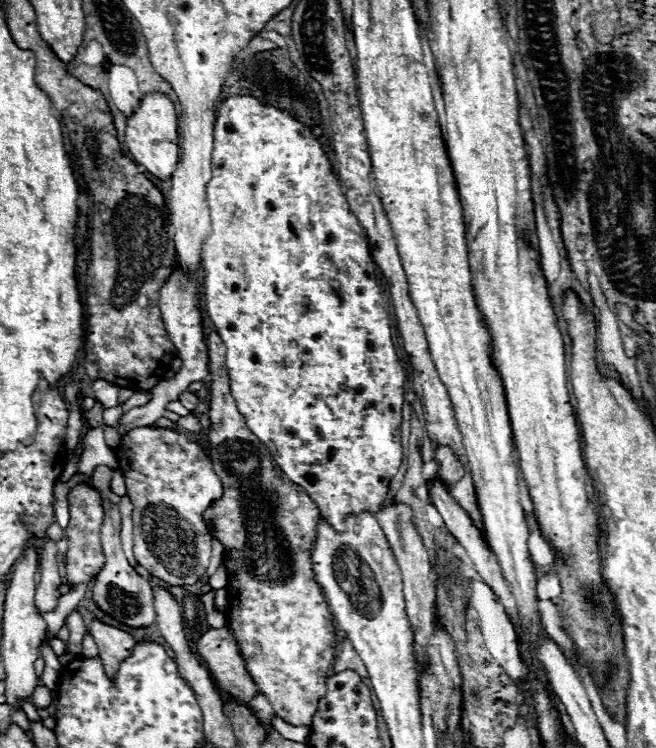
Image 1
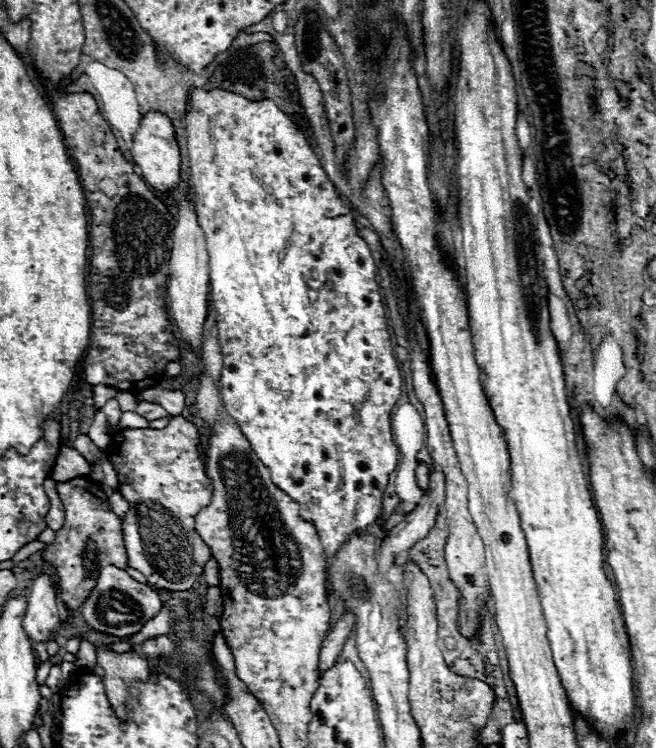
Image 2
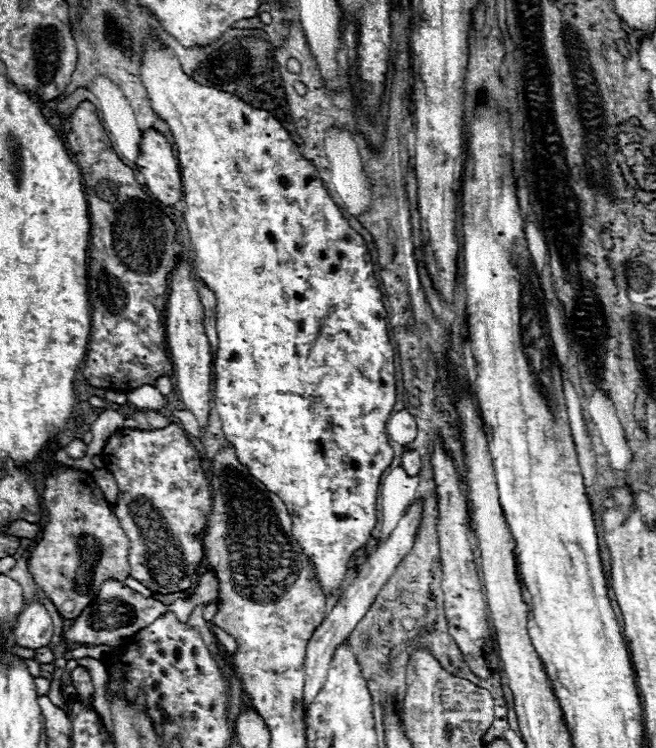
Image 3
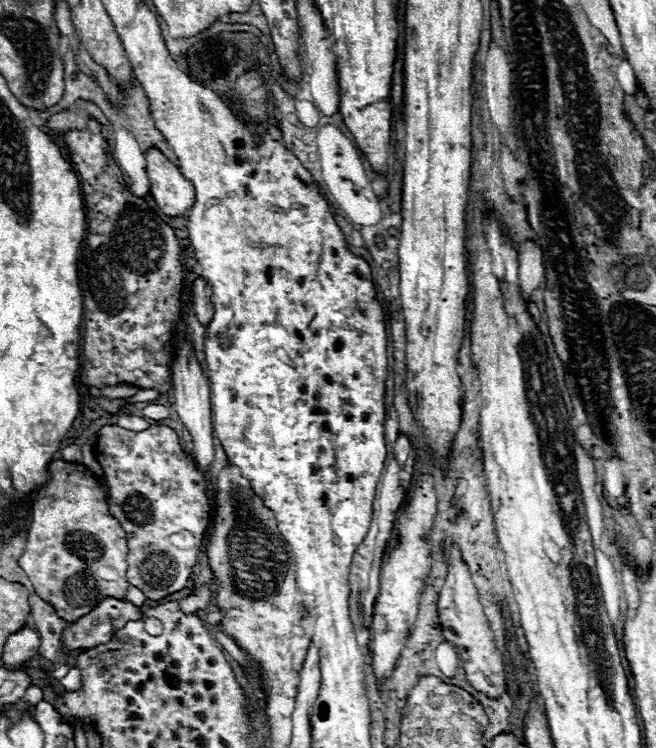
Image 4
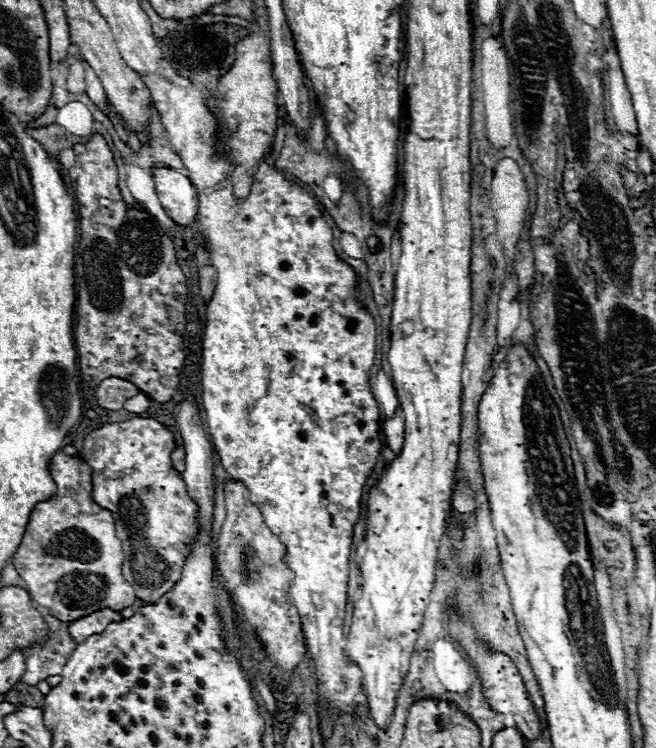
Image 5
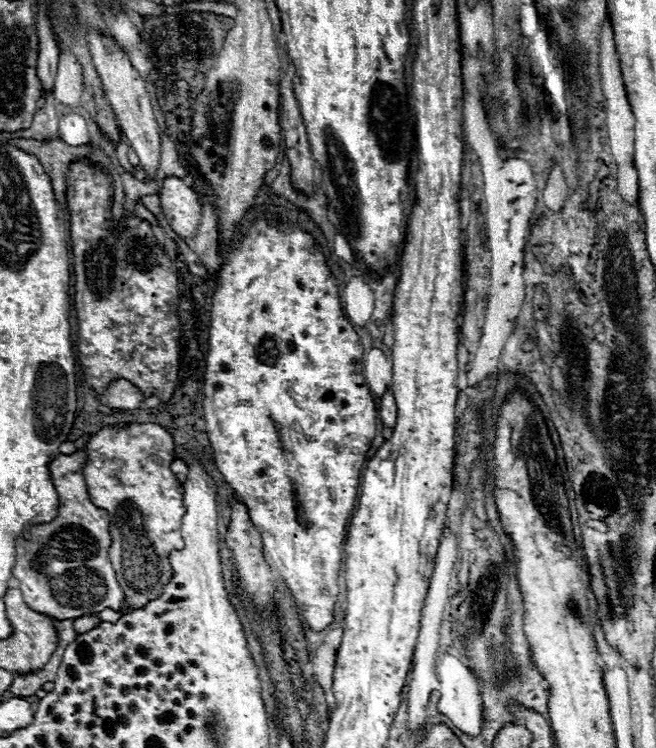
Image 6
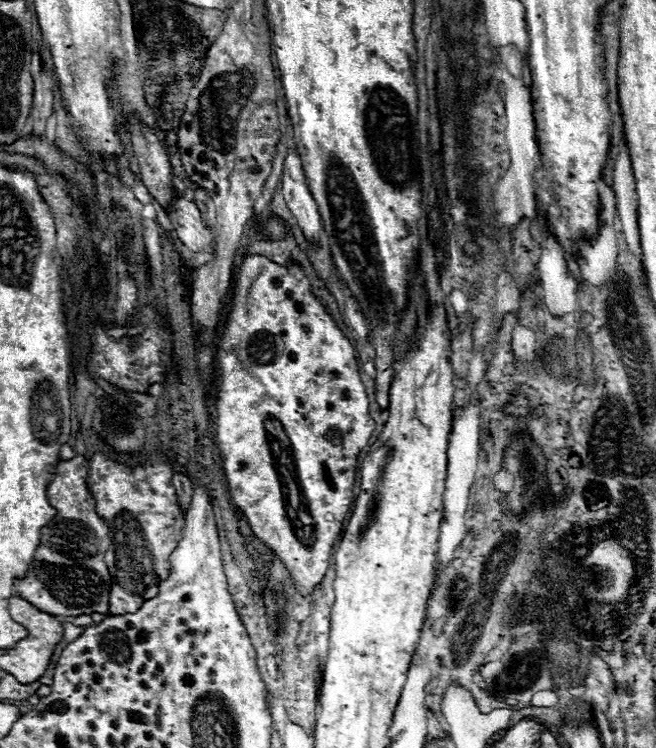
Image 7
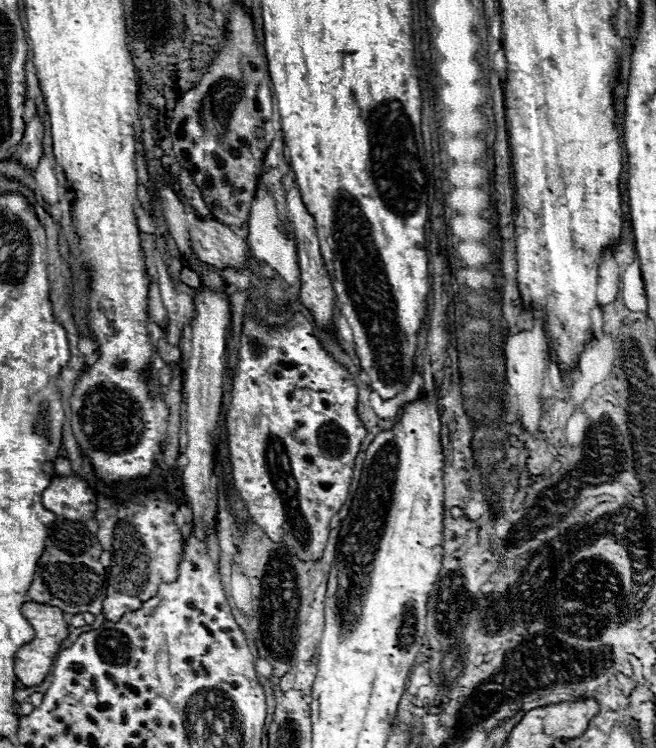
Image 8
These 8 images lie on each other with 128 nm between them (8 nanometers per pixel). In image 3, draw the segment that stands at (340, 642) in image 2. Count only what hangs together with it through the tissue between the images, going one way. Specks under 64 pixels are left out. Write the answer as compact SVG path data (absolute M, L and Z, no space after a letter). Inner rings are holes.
M416 502L412 504L406 514L400 518L400 522L396 524L396 528L392 530L392 534L388 536L388 540L380 546L376 546L368 560L364 562L364 566L360 568L358 572L358 578L352 580L352 584L344 590L344 594L338 598L336 606L330 610L330 614L324 618L324 622L314 630L312 634L312 640L308 642L308 648L306 648L306 660L304 660L304 670L306 670L306 682L304 682L304 694L302 694L302 706L304 706L304 712L308 712L308 706L312 704L314 696L318 694L318 690L322 688L324 680L326 680L326 670L328 670L328 664L330 664L330 658L336 650L336 646L340 642L344 642L348 638L348 634L354 630L354 626L364 618L364 614L368 612L368 608L374 604L380 588L386 584L386 580L392 576L392 572L396 570L396 566L400 564L400 560L410 552L412 544L414 544L414 534L416 534L416 528L420 524L420 510L422 510L422 504Z

